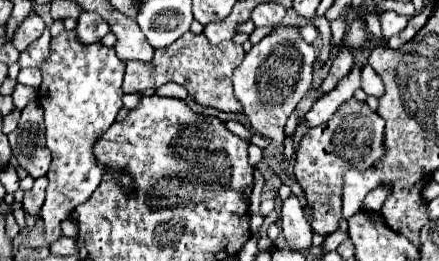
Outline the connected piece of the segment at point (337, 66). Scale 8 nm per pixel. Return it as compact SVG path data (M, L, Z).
M339 47L321 89L333 89L337 85L337 81L349 73L351 67L353 67L353 53L347 47Z

